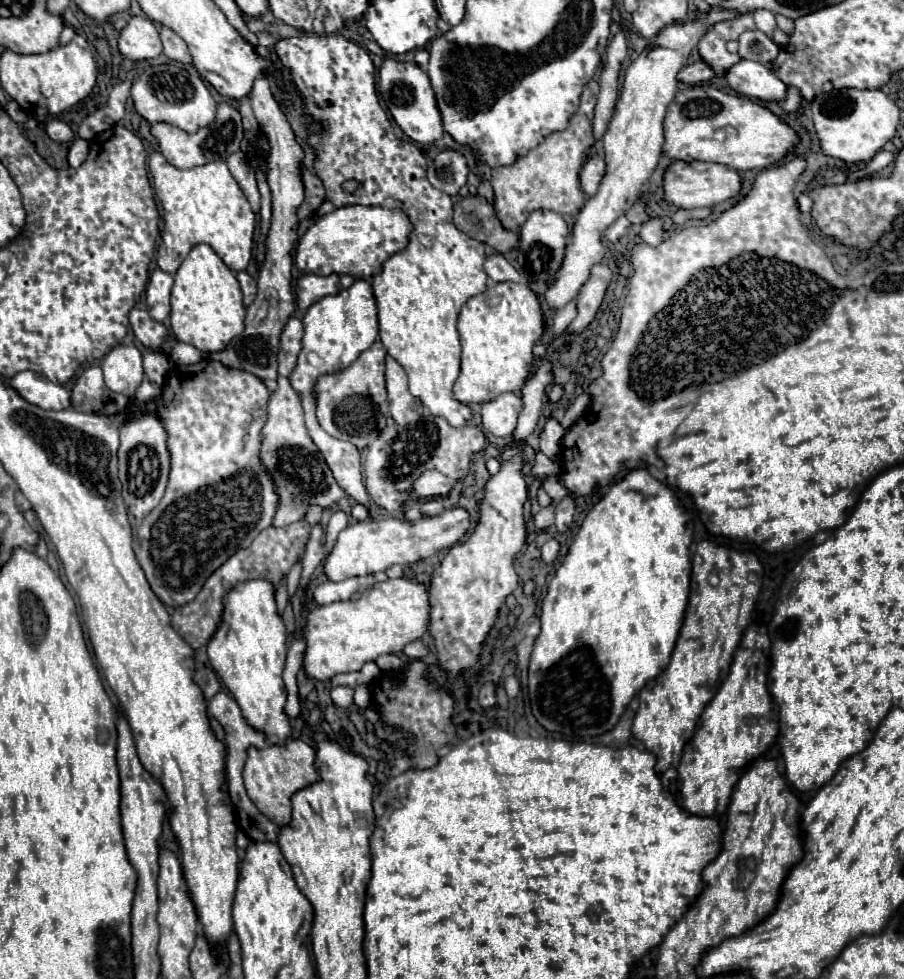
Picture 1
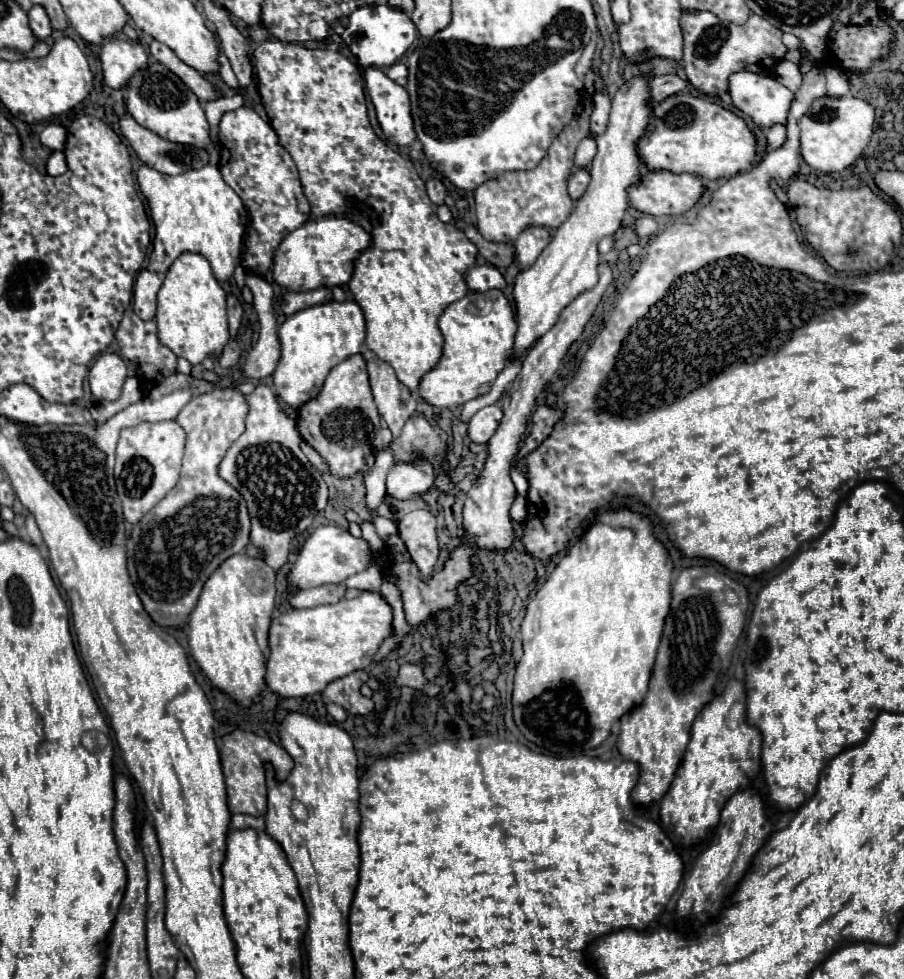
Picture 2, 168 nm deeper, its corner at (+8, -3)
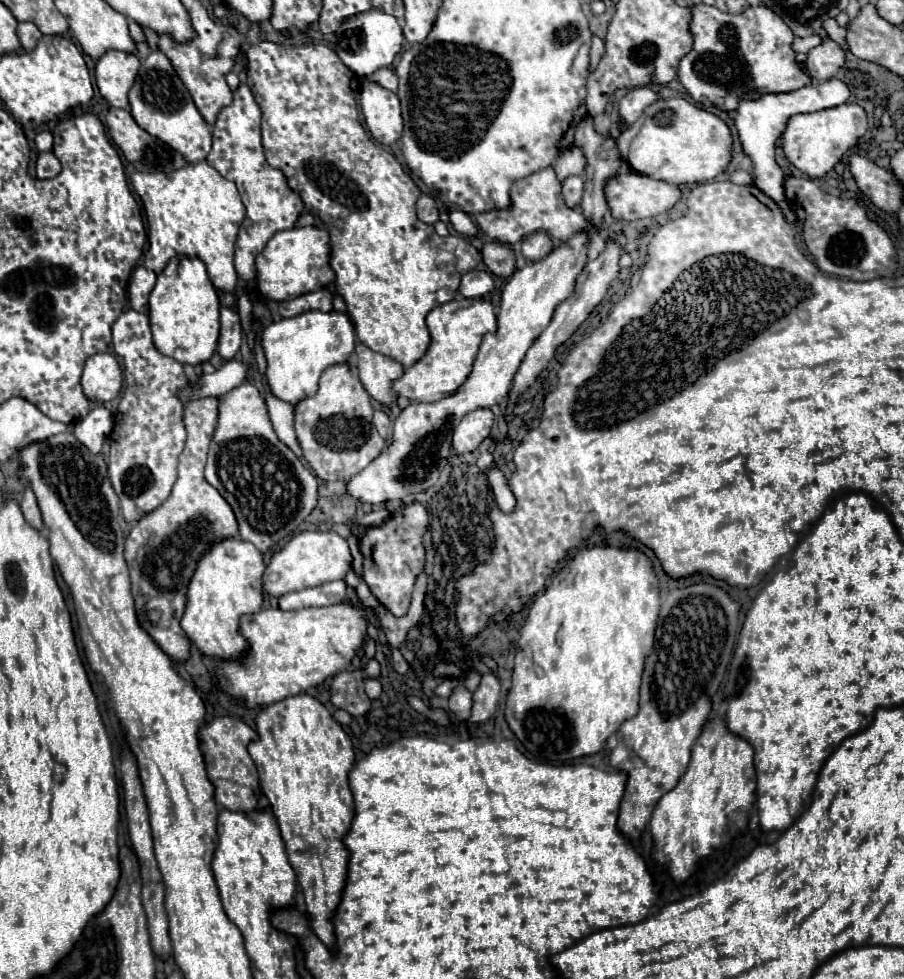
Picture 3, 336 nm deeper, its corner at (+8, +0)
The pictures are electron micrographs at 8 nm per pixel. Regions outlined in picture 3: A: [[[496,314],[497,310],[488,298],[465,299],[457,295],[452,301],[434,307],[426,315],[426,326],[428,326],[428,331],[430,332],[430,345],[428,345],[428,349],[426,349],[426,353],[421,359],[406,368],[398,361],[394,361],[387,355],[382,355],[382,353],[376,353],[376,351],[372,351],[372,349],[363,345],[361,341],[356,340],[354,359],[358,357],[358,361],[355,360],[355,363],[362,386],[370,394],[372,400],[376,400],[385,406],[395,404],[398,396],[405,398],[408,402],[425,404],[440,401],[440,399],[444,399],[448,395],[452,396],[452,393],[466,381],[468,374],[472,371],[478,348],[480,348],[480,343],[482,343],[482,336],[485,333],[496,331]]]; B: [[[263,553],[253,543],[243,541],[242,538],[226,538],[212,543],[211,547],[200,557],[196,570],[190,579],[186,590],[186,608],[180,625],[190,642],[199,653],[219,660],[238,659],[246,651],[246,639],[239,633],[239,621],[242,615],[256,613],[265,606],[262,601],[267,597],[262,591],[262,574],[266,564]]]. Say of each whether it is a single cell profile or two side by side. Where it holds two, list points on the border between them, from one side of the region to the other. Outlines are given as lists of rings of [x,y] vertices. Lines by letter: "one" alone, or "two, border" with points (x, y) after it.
A: two, border (404, 368), (401, 375), (391, 385), (391, 390), (397, 396)
B: one

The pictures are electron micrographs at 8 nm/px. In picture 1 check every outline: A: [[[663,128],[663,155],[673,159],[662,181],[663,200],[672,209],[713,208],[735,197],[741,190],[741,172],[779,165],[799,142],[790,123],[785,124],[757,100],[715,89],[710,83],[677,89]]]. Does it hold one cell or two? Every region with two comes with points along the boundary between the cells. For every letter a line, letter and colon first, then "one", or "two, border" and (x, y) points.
A: two, border (673, 160), (719, 162), (739, 173)

